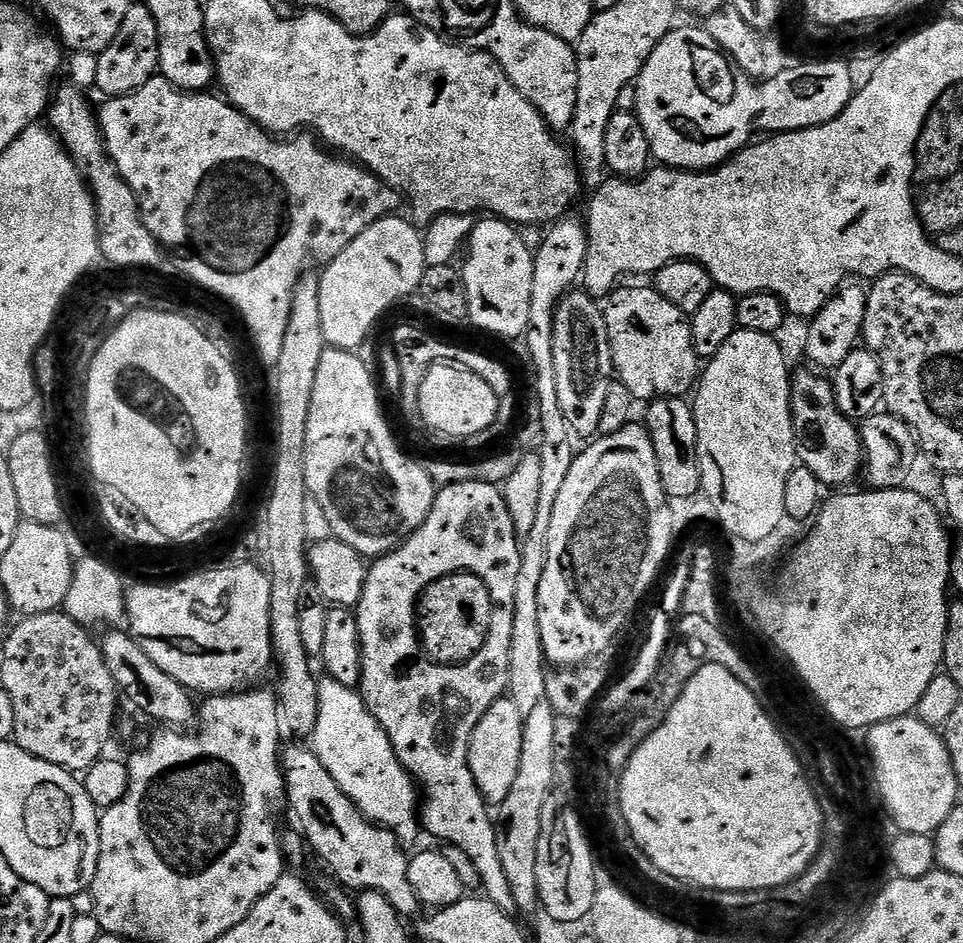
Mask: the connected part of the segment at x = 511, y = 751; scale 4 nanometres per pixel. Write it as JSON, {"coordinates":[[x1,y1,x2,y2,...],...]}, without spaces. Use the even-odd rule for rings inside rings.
{"coordinates":[[501,698,482,714,482,718,474,726,474,734,468,747,468,765,470,774,474,774,474,782,482,794,484,803,499,806,506,802,506,794,510,794,514,786,514,778,518,775,518,765,522,758,522,714,518,714,518,706,514,706,511,698]]}

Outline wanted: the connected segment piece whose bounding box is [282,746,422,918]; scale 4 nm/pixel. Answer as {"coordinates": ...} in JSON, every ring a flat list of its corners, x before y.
{"coordinates":[[311,747,288,748,282,752,282,767,284,769,284,786,286,789,286,804,292,807,292,812,296,815,299,831,302,833,309,849,313,853,324,859,324,864,336,875,335,883,345,889,361,892,380,892,398,910,401,918,408,916,419,917,422,912,420,900,414,894,414,886,410,886,410,876,408,874,409,853,402,847,400,839,396,837,388,828,382,828,379,824,373,824,342,794,340,787,330,778,330,770,322,766,322,762,317,758]]}

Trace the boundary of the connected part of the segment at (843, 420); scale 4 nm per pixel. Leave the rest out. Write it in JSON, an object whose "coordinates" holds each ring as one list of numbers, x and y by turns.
{"coordinates":[[815,371,795,373,792,376,792,425,796,443,796,459,820,479,821,485,840,490,865,467,864,447,859,427,854,420,842,414,835,400,833,381,823,380]]}

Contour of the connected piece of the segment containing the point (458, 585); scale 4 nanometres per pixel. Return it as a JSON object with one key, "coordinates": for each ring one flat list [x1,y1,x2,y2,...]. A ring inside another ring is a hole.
{"coordinates":[[455,572,427,588,417,601,417,631,423,653,438,664,463,664,485,645,495,604,489,588,477,575]]}

